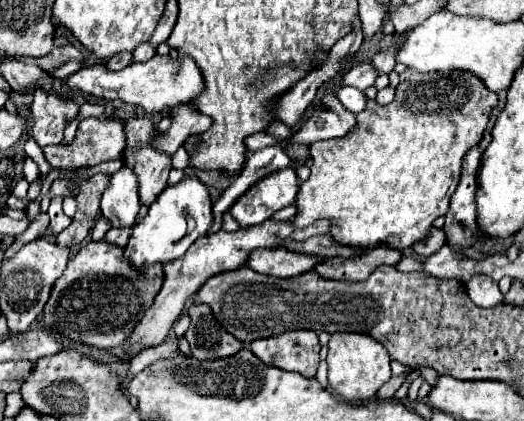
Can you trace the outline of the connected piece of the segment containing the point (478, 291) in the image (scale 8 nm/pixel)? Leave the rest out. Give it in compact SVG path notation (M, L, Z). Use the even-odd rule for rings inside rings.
M483 275L473 277L467 283L467 295L479 307L495 307L503 303L503 293L499 291L497 283L491 281L491 277L483 277Z

